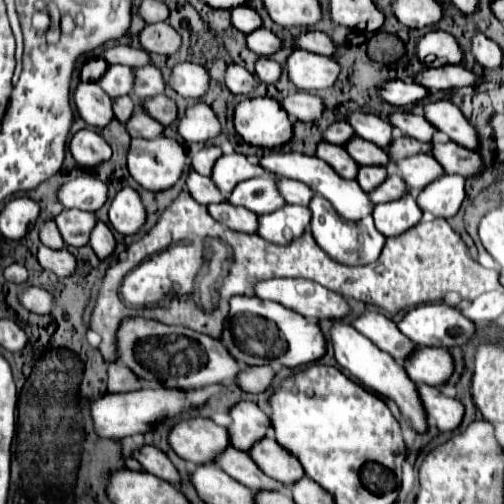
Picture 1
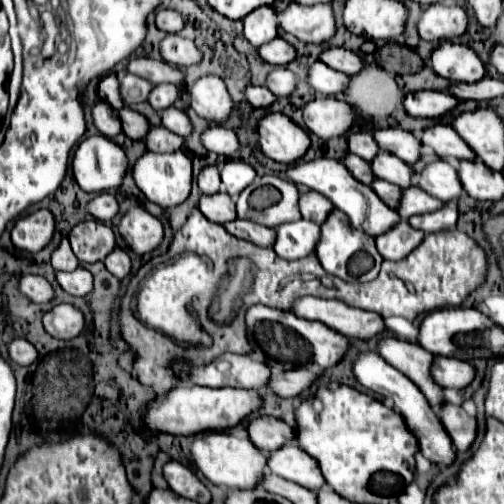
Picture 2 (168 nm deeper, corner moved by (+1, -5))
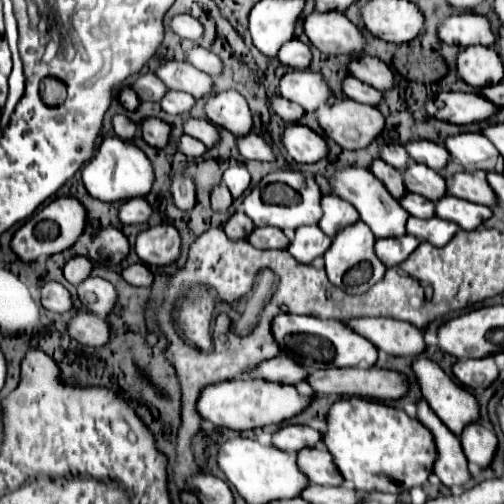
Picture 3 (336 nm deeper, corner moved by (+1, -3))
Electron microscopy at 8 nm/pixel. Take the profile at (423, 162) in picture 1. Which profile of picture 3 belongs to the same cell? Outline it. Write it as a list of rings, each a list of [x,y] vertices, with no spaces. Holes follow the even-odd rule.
[[[458,172],[446,180],[446,194],[484,206],[496,206],[496,196],[488,186],[484,172]]]

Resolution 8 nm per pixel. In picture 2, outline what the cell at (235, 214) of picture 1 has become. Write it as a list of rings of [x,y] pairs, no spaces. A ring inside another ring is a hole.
[[[234,220],[234,222],[228,222],[224,226],[236,238],[254,242],[258,246],[272,246],[274,238],[276,238],[276,230],[274,228],[266,228],[262,224],[250,222],[250,220]]]

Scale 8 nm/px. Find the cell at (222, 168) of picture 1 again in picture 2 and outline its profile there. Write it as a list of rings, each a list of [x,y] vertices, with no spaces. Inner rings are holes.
[[[228,160],[224,166],[222,166],[222,182],[224,182],[224,188],[226,192],[236,200],[240,196],[240,192],[254,180],[256,172],[250,164],[246,162],[240,162],[240,160]]]

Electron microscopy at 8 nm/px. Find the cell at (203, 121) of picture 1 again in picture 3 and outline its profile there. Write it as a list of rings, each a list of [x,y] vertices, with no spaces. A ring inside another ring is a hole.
[[[256,134],[236,136],[236,150],[246,160],[264,160],[264,162],[274,160],[272,148],[260,136],[256,136]]]

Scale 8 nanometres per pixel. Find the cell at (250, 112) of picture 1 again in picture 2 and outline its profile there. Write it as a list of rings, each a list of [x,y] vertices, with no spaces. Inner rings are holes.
[[[268,114],[258,124],[258,142],[262,152],[284,164],[300,160],[310,148],[310,136],[284,114]]]

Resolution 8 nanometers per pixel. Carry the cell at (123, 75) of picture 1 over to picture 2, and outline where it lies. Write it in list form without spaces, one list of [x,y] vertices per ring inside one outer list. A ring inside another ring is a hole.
[[[126,74],[122,78],[122,98],[124,98],[126,106],[146,102],[150,90],[152,90],[152,84],[136,74]]]

